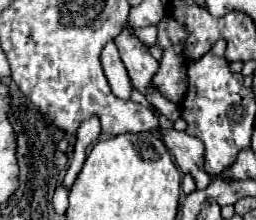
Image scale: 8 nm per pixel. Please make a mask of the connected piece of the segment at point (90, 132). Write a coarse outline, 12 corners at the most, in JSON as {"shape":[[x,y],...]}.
{"shape":[[97,116],[85,120],[77,130],[75,156],[63,182],[73,186],[83,162],[85,148],[97,142],[101,122]]}

